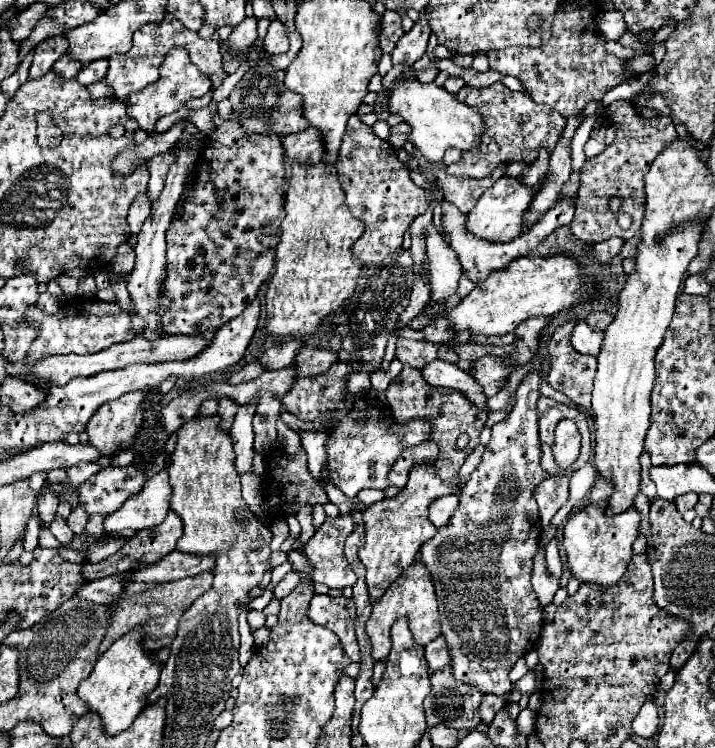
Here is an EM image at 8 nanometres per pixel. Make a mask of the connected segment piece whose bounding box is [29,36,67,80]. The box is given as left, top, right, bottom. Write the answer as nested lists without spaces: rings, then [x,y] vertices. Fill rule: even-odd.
[[[53,36],[53,38],[41,42],[35,48],[33,64],[31,64],[31,70],[29,70],[29,80],[35,80],[37,76],[43,76],[45,72],[49,72],[51,66],[55,64],[55,60],[65,54],[65,50],[67,50],[65,36]]]

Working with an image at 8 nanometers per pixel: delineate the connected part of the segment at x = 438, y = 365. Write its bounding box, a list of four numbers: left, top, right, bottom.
[421,360,487,410]

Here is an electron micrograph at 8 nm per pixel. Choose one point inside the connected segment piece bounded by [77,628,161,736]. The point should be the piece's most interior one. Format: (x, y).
(123, 676)

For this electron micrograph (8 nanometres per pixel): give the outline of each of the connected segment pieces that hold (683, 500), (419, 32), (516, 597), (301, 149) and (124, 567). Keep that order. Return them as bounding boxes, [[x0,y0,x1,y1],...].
[[673,492,697,514],[391,14,431,70],[419,370,547,696],[281,128,325,164],[81,510,183,580]]

